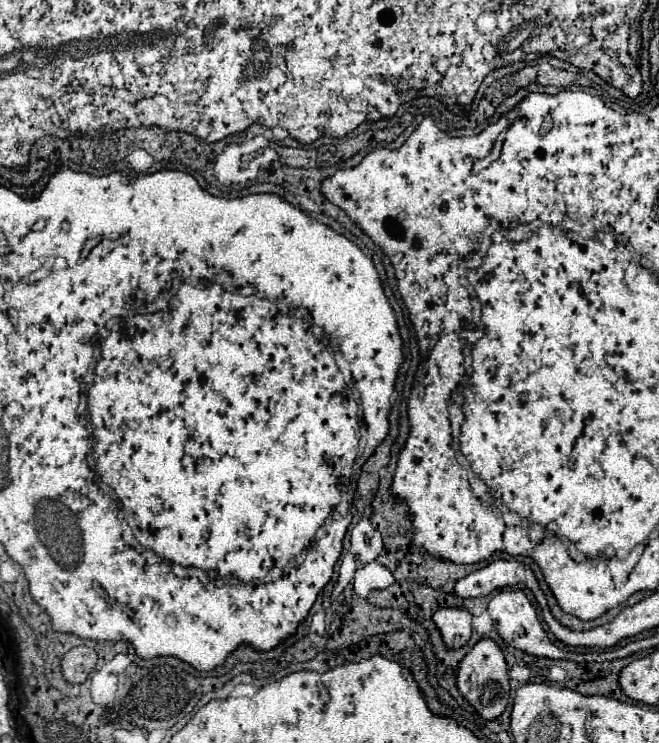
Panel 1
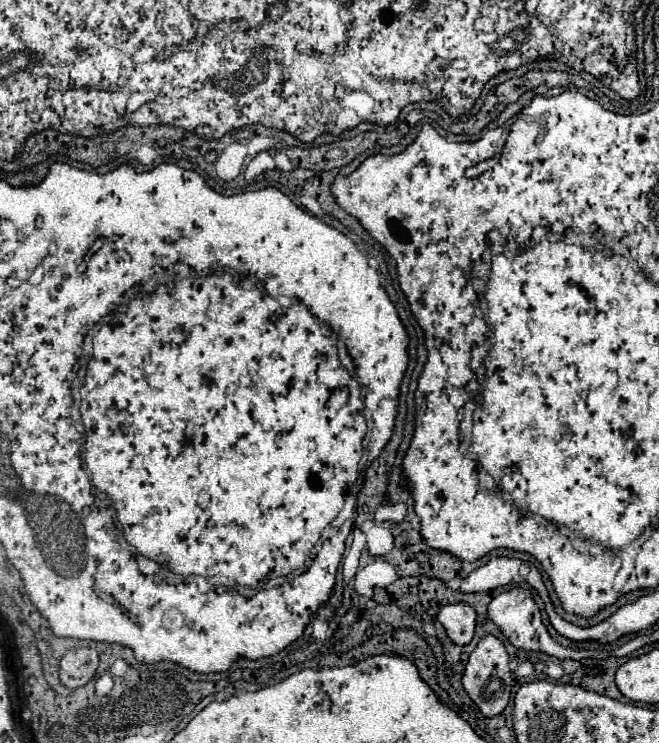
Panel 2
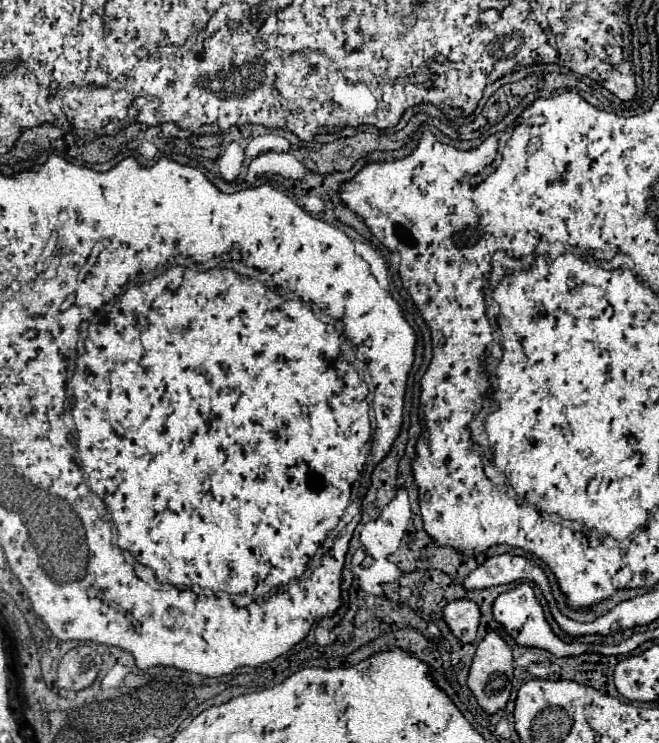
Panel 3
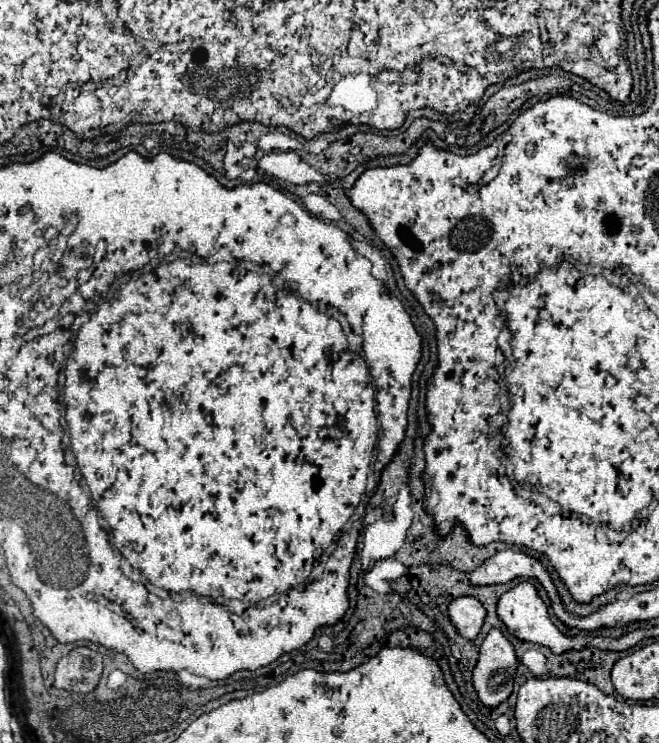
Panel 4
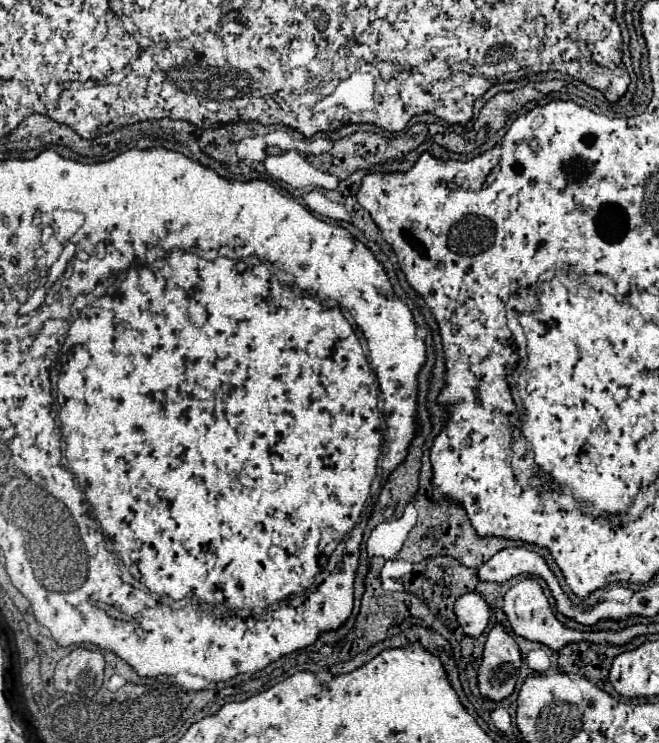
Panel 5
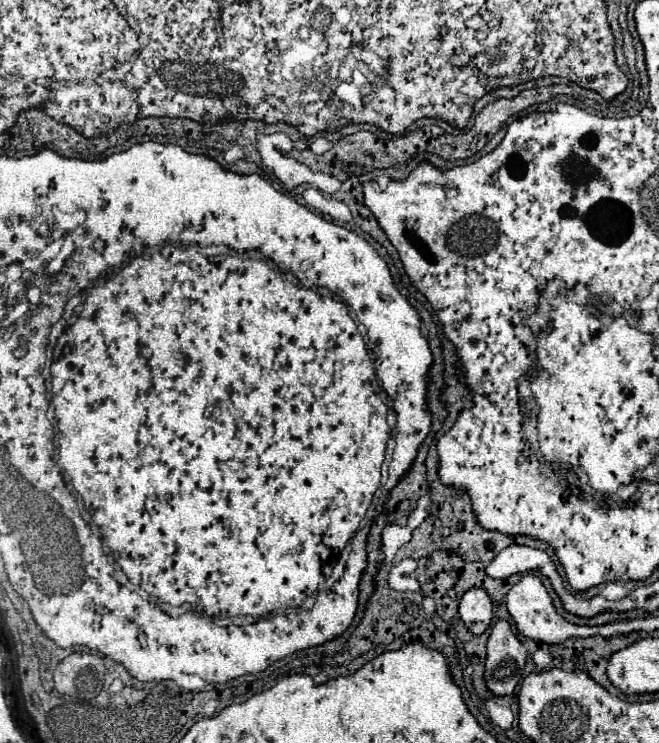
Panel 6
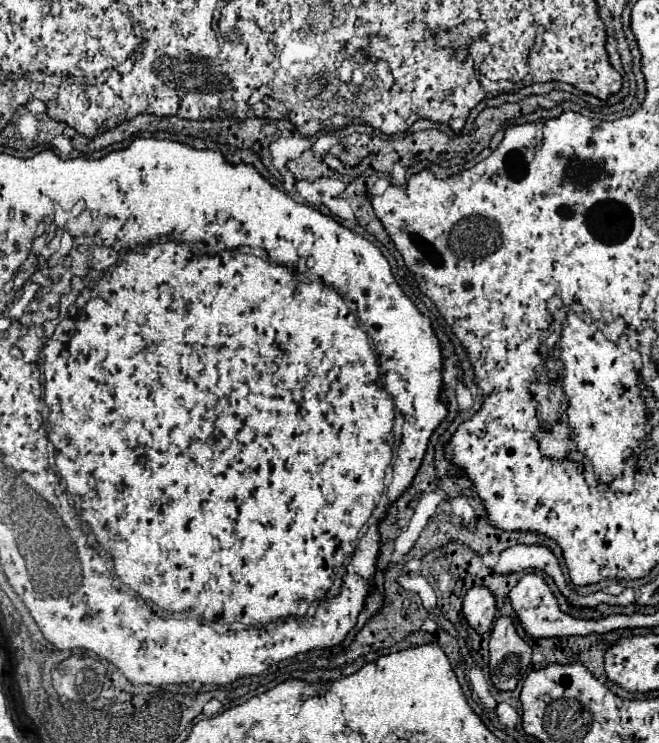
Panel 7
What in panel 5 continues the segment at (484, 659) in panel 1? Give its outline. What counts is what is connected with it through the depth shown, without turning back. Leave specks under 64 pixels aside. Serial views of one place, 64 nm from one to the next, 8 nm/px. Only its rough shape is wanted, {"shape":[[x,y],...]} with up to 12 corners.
{"shape":[[502,624],[486,638],[478,688],[500,702],[514,692],[522,656]]}

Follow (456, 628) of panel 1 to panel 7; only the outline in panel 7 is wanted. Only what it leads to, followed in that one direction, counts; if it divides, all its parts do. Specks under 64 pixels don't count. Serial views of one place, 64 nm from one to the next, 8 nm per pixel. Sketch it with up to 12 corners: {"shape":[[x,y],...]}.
{"shape":[[484,586],[464,596],[462,614],[478,634],[490,630],[496,598]]}

